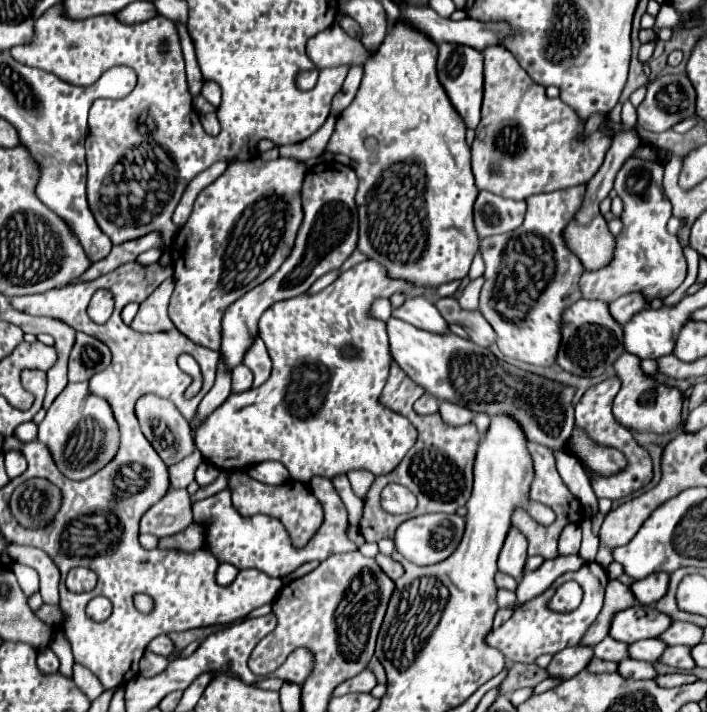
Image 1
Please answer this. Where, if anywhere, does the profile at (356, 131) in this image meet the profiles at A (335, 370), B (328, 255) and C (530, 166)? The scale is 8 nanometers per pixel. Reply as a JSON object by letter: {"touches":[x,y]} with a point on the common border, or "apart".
{"A":{"touches":[398,278]},"B":{"touches":[356,206]},"C":{"touches":[471,169]}}

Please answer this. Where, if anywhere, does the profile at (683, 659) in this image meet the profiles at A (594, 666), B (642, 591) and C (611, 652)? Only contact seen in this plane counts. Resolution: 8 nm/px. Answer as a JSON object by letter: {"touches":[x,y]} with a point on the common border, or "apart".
{"A":"apart","B":"apart","C":"apart"}

